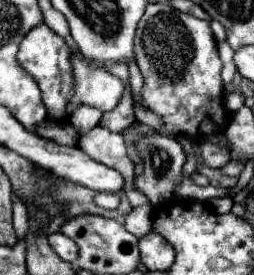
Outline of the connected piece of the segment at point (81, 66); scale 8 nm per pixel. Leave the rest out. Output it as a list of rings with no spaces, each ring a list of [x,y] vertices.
[[[71,52],[71,68],[73,96],[67,104],[67,116],[81,104],[95,106],[101,112],[109,112],[119,104],[125,84],[113,76],[105,64],[97,64],[81,52]]]

